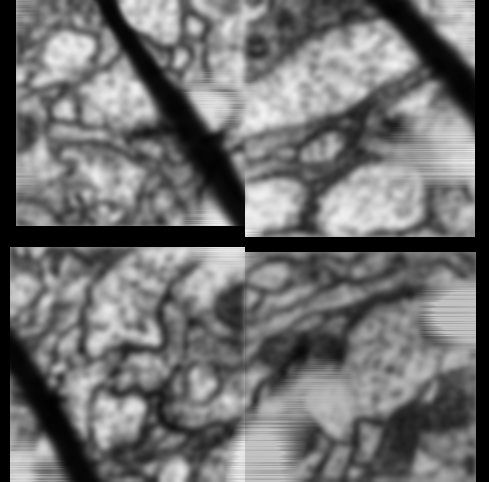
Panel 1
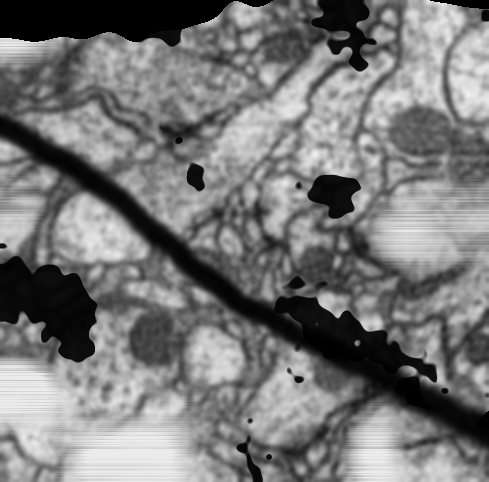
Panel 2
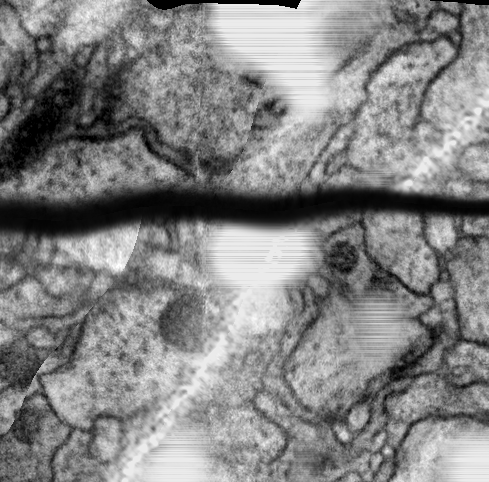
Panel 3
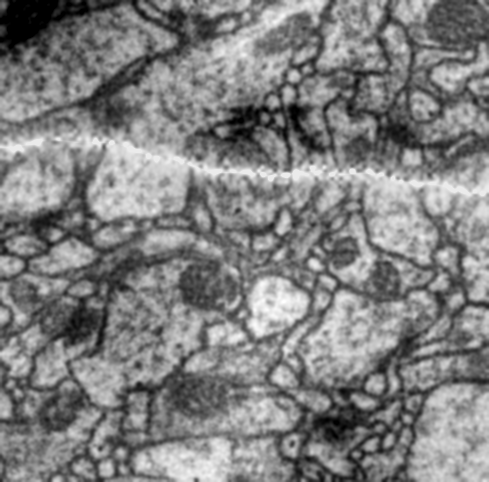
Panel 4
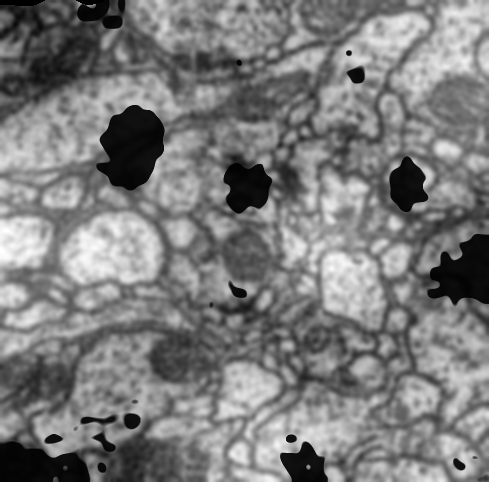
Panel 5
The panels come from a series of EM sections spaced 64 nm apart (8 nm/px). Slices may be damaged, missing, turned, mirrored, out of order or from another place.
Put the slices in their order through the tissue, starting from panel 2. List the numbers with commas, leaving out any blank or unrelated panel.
2, 3, 4, 5, 1

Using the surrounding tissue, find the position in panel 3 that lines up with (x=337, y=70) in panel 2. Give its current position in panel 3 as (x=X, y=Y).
(x=397, y=58)

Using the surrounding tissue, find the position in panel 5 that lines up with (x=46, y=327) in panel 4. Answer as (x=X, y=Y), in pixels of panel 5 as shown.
(x=11, y=380)

